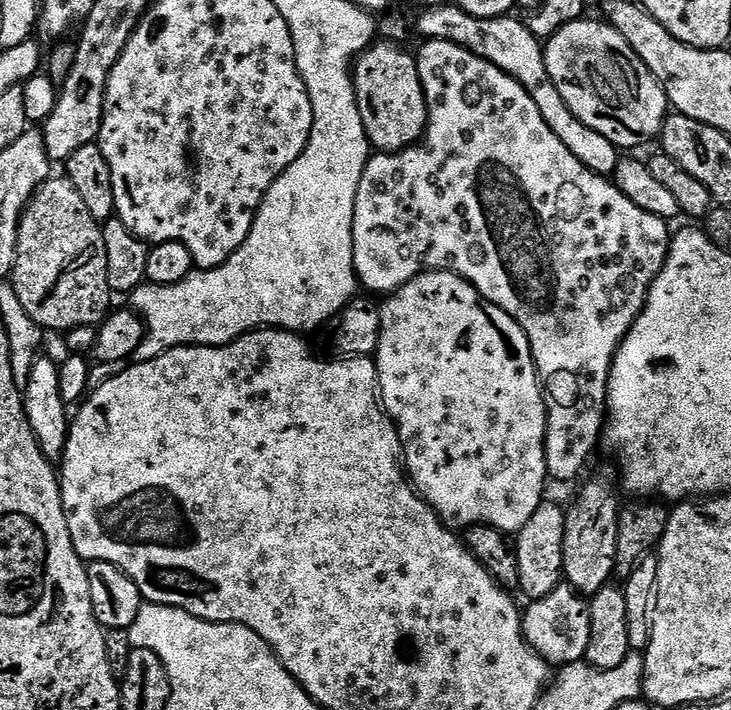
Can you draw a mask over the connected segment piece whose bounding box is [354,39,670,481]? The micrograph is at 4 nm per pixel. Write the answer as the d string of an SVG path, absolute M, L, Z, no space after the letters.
M425 39L423 43L424 45L421 46L420 52L417 51L415 53L415 57L418 74L422 78L422 90L426 94L426 102L428 103L428 128L424 131L424 138L419 144L414 144L410 148L403 148L401 152L380 152L379 154L373 155L369 159L366 170L362 174L362 182L358 182L358 198L354 198L354 266L356 267L356 279L363 287L365 284L372 292L391 294L398 291L406 282L410 282L414 277L420 275L421 272L457 272L463 280L468 280L494 306L506 310L506 314L510 314L510 318L514 318L514 322L518 322L518 326L522 326L522 330L528 335L528 341L532 347L532 357L536 363L536 373L540 375L540 382L544 390L544 402L548 405L548 429L546 430L544 449L546 450L546 466L548 467L549 477L553 481L572 480L587 466L588 459L591 458L592 451L596 448L596 443L598 445L601 443L606 417L608 415L608 376L612 373L612 359L616 357L616 352L620 349L620 344L626 338L628 331L632 329L632 323L638 318L640 311L644 309L644 303L648 297L648 288L654 282L654 278L658 278L658 274L666 262L666 258L668 257L668 241L670 239L670 231L668 232L669 225L662 218L658 218L654 214L642 210L642 206L634 206L634 202L630 202L630 198L626 198L626 194L622 194L611 179L592 172L586 165L580 162L562 144L558 135L550 130L550 126L542 118L542 113L538 110L538 106L534 104L534 99L530 98L530 94L523 89L514 77L508 76L498 66L492 65L490 61L484 60L483 57L472 53L468 48L456 45L454 42Z

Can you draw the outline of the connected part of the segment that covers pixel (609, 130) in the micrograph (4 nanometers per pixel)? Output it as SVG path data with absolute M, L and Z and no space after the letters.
M585 18L570 22L562 26L562 30L558 30L558 34L551 36L543 45L550 78L573 114L590 130L608 138L616 149L636 148L647 140L655 141L659 137L665 118L670 115L667 94L655 80L646 63L631 49L626 38L622 38L622 34L618 34L618 30L614 30L607 22L597 20Z

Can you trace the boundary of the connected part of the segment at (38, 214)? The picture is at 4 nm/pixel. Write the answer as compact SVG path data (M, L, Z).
M53 175L30 198L18 226L18 246L10 277L18 302L22 302L26 314L30 314L33 322L44 330L57 328L64 332L67 328L84 328L87 324L99 325L113 307L114 293L108 285L107 269L106 242L101 221L95 220L90 214L86 202L82 202L82 194L78 194L74 182L70 182L67 175Z

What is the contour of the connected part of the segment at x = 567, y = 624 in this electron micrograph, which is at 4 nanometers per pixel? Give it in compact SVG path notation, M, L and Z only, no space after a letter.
M561 582L546 598L531 601L523 609L522 623L524 626L524 641L529 648L547 660L549 665L563 666L579 664L588 655L590 646L590 610L588 600L568 583Z

